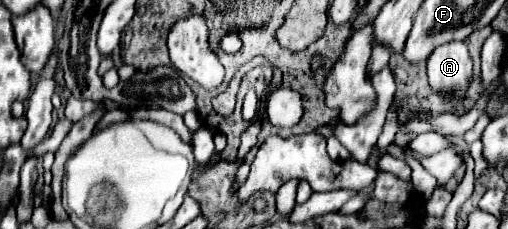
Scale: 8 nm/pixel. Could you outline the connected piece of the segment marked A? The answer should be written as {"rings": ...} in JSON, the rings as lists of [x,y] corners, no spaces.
{"rings":[[[450,41],[436,47],[426,59],[428,79],[438,93],[464,95],[472,75],[472,59],[462,41]]]}

